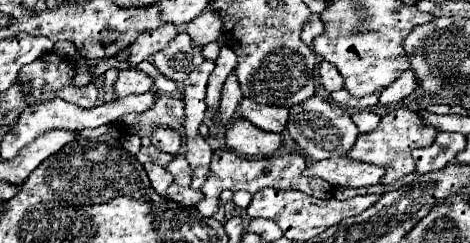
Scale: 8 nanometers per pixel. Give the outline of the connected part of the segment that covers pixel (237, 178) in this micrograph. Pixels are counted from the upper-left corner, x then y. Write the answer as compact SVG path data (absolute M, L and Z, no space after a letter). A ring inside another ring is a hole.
M220 151L220 153L214 153L212 157L212 165L210 165L210 177L206 179L206 183L202 185L202 193L204 193L204 199L196 205L196 209L204 215L204 217L210 217L212 213L216 213L218 209L218 197L224 189L230 189L230 191L238 191L238 189L244 189L244 191L250 191L250 193L258 193L260 189L296 189L296 191L304 191L308 195L314 195L314 197L324 197L328 193L330 197L330 189L326 181L322 179L310 179L310 177L302 177L302 171L306 169L306 161L298 155L298 153L286 153L286 155L274 155L274 157L268 157L268 159L244 159L244 157L238 157L236 153L232 151Z

